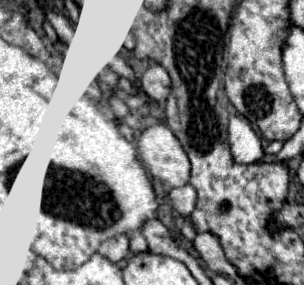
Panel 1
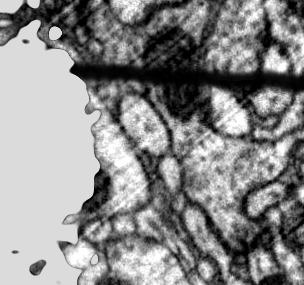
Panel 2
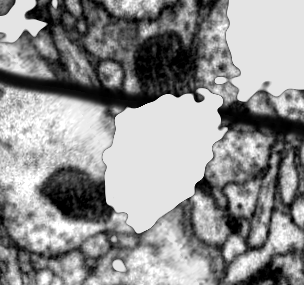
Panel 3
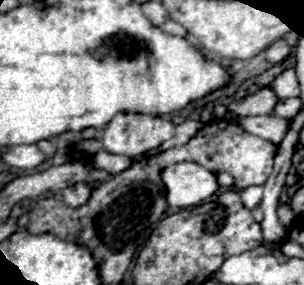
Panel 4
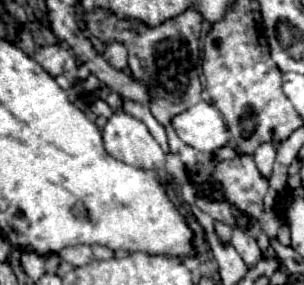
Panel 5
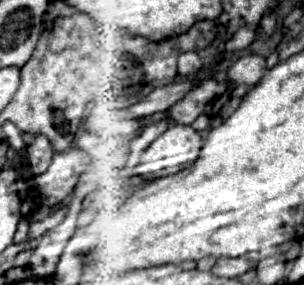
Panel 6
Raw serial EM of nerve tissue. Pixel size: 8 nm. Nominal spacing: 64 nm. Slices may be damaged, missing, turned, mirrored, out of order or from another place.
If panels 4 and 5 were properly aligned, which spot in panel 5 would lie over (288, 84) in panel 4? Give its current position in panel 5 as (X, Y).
(233, 268)

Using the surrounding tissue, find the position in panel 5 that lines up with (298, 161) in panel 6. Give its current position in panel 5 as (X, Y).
(4, 151)

